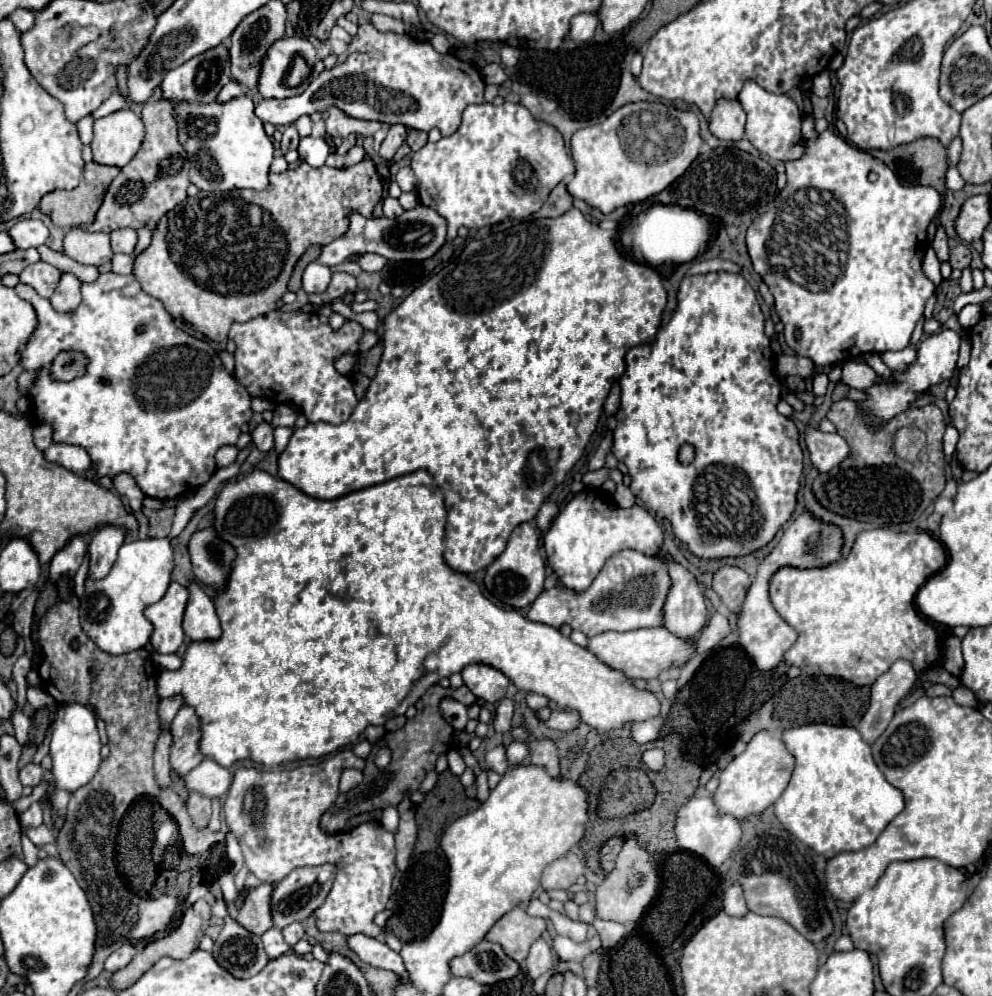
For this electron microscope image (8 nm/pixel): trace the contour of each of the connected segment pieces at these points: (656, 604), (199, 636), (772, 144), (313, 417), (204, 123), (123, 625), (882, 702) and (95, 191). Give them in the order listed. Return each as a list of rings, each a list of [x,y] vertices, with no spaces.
[[[620,551],[606,561],[590,589],[576,593],[572,589],[548,589],[532,603],[528,619],[550,627],[570,623],[572,629],[582,631],[586,637],[594,637],[604,631],[634,631],[640,627],[660,627],[660,609],[668,593],[670,577],[660,557],[646,557],[636,551]]]
[[[196,581],[188,585],[188,593],[190,597],[186,603],[184,623],[182,623],[184,633],[192,641],[208,641],[208,639],[220,637],[222,629],[220,629],[220,621],[218,621],[212,599]]]
[[[746,81],[744,89],[740,91],[740,105],[744,113],[748,115],[746,121],[746,139],[764,155],[776,161],[794,161],[800,159],[806,151],[806,141],[802,139],[800,125],[802,125],[802,113],[798,105],[788,95],[772,95],[766,89],[762,89],[754,81]]]
[[[276,309],[250,321],[234,323],[230,329],[232,341],[236,343],[234,377],[252,397],[296,405],[310,423],[344,423],[352,415],[358,399],[352,381],[334,369],[334,359],[342,353],[356,353],[362,331],[356,321],[346,321],[340,331],[332,331],[328,323],[320,323],[316,313],[304,313],[300,309]]]
[[[250,95],[234,97],[226,103],[174,103],[178,141],[190,155],[190,181],[202,191],[230,191],[268,187],[268,171],[274,145],[264,133],[262,121],[254,113]]]
[[[136,539],[122,545],[116,563],[104,579],[86,579],[84,595],[80,597],[80,625],[84,633],[106,653],[122,655],[132,649],[142,649],[148,643],[152,633],[152,623],[144,617],[144,609],[156,601],[160,601],[170,585],[170,575],[174,569],[174,557],[170,539]]]
[[[898,659],[872,685],[870,707],[858,725],[858,731],[866,743],[876,741],[876,737],[880,737],[880,733],[888,727],[890,719],[894,717],[898,701],[908,695],[908,691],[914,687],[916,679],[918,679],[918,673],[914,671],[912,663]]]
[[[86,163],[84,167],[84,175],[96,175],[96,181],[92,183],[86,183],[84,179],[80,181],[80,185],[72,191],[52,191],[52,193],[46,193],[40,201],[40,211],[50,215],[52,223],[66,229],[66,227],[72,227],[72,225],[90,225],[94,219],[96,219],[96,213],[104,201],[104,193],[108,191],[110,183],[114,181],[114,177],[120,173],[120,169],[112,169],[112,167],[106,167],[106,165],[96,165],[96,163]]]

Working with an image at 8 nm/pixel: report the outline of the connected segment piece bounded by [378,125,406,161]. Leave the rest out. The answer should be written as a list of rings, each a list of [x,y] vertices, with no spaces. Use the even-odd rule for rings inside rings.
[[[392,125],[390,127],[390,131],[388,131],[388,135],[386,135],[386,139],[382,141],[382,147],[380,147],[380,151],[378,151],[378,155],[382,157],[382,159],[392,159],[394,157],[394,153],[400,149],[400,145],[404,143],[404,139],[406,139],[406,127],[404,125]]]

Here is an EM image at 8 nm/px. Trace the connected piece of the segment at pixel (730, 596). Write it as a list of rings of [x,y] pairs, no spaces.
[[[724,565],[712,573],[712,589],[718,593],[726,609],[734,613],[740,611],[748,587],[750,587],[748,573],[738,569],[736,565]]]

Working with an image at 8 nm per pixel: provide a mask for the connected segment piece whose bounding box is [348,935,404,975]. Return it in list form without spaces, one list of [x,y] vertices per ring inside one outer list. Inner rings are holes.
[[[356,935],[356,937],[348,937],[350,949],[366,963],[380,967],[380,969],[388,969],[394,971],[396,975],[404,973],[404,963],[402,957],[392,951],[386,943],[380,943],[372,937],[364,937],[364,935]]]

